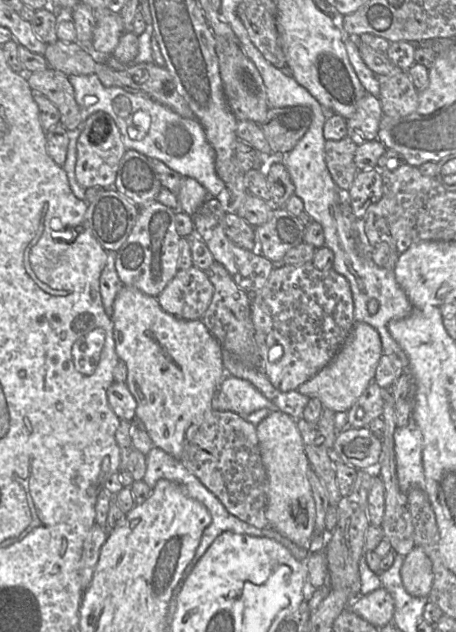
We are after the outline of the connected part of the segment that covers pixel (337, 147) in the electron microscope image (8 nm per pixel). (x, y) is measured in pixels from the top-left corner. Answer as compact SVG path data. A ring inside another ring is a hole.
M348 136L341 140L326 140L325 161L328 170L339 188L349 190L358 173L354 163L357 145Z

